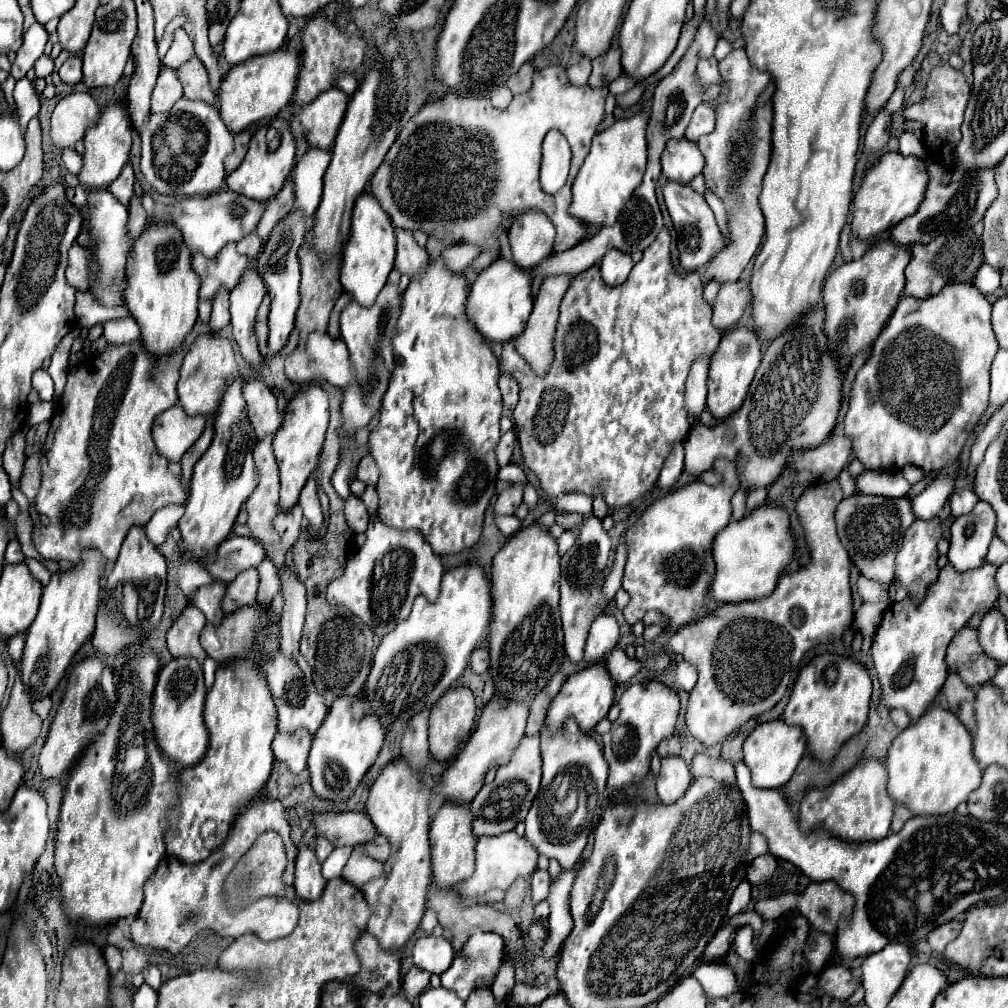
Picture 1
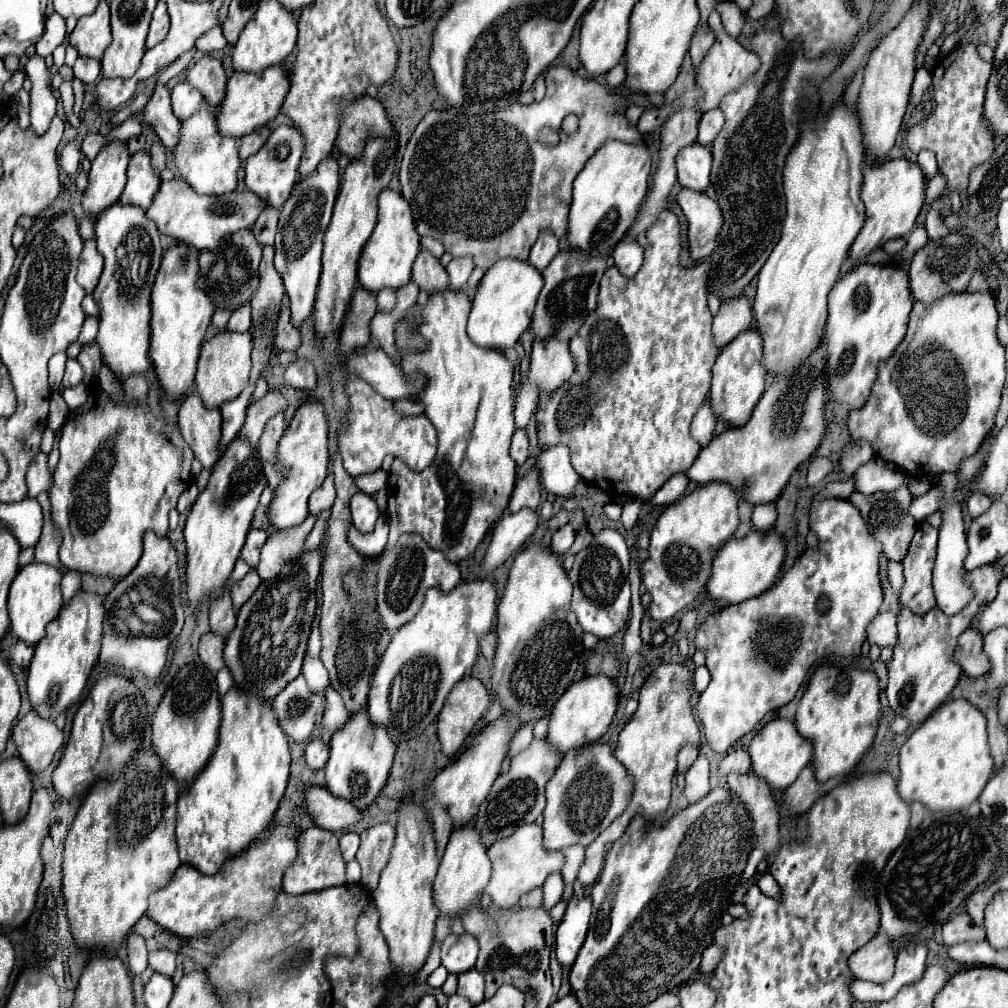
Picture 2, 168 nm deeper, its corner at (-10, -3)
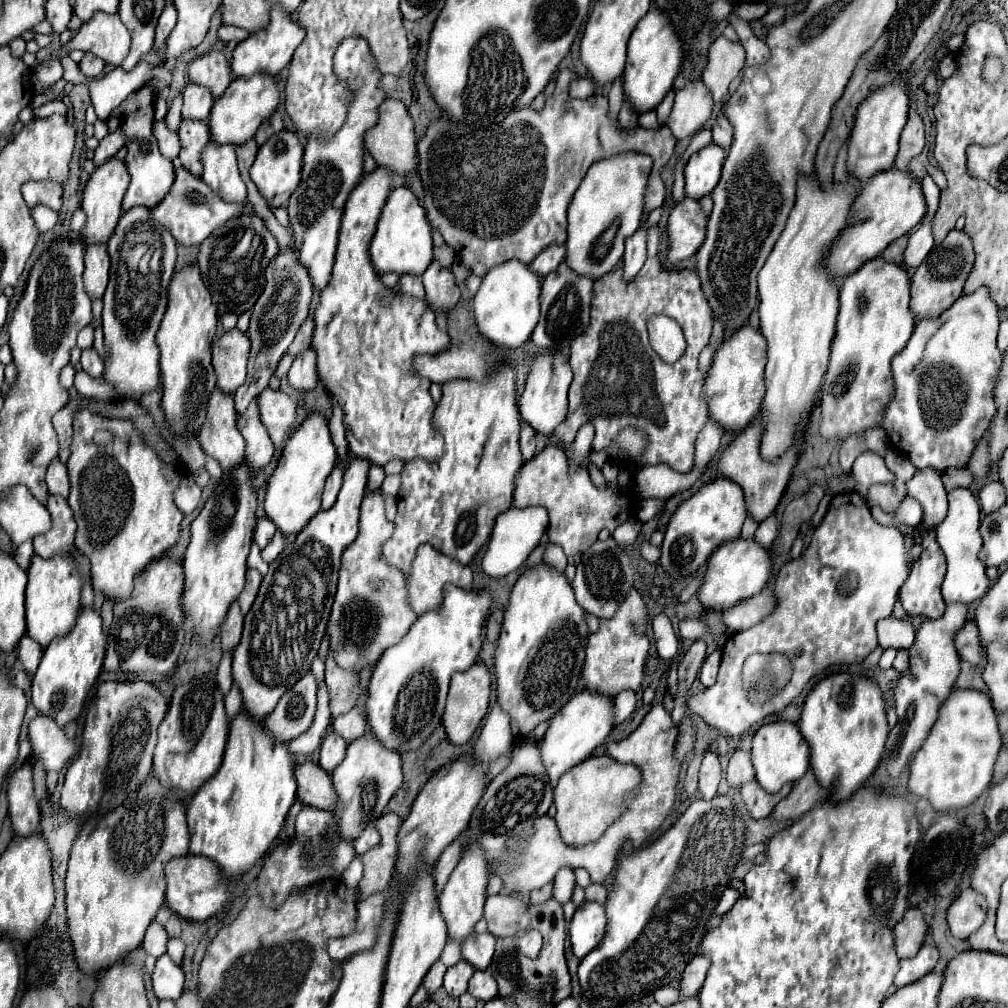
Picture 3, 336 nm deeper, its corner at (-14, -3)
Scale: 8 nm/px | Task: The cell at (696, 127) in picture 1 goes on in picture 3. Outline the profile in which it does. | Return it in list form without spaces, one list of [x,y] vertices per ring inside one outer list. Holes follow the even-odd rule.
[[[718,117],[716,123],[712,125],[712,139],[716,145],[720,145],[728,151],[730,143],[732,143],[732,125],[728,123],[726,117]]]

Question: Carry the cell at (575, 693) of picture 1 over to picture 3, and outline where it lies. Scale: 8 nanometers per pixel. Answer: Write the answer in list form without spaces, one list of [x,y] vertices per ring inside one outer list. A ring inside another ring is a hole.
[[[580,691],[576,693],[554,719],[550,719],[550,727],[540,741],[540,751],[542,751],[542,763],[548,771],[550,783],[558,783],[560,775],[570,771],[574,765],[582,763],[592,755],[592,751],[606,741],[614,727],[614,703],[610,695],[602,695],[596,691]]]

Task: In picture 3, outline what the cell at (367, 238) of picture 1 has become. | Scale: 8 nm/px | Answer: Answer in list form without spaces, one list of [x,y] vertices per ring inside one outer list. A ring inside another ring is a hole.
[[[396,187],[390,193],[370,245],[370,259],[378,275],[384,275],[384,273],[422,275],[430,265],[432,261],[430,225],[428,225],[424,207],[420,207],[420,201],[408,187]]]

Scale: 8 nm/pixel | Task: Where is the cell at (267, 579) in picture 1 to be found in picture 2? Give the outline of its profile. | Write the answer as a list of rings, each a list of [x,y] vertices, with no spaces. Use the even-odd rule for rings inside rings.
[[[310,515],[304,523],[296,527],[272,531],[266,545],[262,547],[260,563],[256,565],[256,571],[264,581],[274,579],[286,561],[292,561],[302,553],[304,541],[310,535],[314,523],[316,523],[316,517]]]

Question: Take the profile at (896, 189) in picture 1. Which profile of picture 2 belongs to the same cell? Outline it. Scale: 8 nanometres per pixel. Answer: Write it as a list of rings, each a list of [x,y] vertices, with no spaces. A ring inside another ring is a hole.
[[[902,157],[902,159],[892,159],[874,167],[864,169],[864,183],[862,183],[862,201],[866,205],[866,223],[860,229],[858,237],[854,239],[848,255],[854,263],[866,263],[866,257],[882,247],[890,239],[898,239],[908,235],[914,225],[916,217],[924,205],[924,191],[926,191],[926,179],[922,175],[922,169]]]

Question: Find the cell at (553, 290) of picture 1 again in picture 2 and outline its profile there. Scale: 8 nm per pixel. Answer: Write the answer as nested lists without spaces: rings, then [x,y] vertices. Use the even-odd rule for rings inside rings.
[[[550,339],[550,341],[534,341],[532,345],[532,353],[530,353],[530,367],[528,367],[528,375],[526,379],[520,383],[518,395],[516,395],[516,407],[514,407],[514,417],[516,417],[516,427],[524,429],[528,425],[528,421],[534,417],[536,409],[538,409],[538,401],[542,395],[552,395],[554,391],[558,391],[558,387],[570,379],[574,371],[572,365],[572,355],[568,349],[568,343],[562,343],[560,339]]]

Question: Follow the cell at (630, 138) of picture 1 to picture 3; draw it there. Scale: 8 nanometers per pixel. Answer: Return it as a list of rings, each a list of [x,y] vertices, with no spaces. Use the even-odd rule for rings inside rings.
[[[620,153],[590,165],[568,207],[566,263],[574,273],[598,279],[618,265],[624,253],[624,239],[632,237],[642,223],[650,169],[652,159],[642,153]]]

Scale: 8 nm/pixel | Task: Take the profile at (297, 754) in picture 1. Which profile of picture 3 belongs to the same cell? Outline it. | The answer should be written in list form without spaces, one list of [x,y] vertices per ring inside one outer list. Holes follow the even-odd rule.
[[[330,733],[324,737],[324,741],[320,745],[320,765],[326,773],[332,773],[334,767],[344,759],[346,745],[348,743],[336,733]]]

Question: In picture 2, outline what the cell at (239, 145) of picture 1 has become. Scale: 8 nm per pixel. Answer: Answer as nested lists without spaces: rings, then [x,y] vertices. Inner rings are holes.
[[[258,127],[250,135],[242,137],[240,139],[240,159],[246,161],[250,155],[254,155],[266,143],[266,139],[270,137],[270,133],[272,133],[270,127]]]

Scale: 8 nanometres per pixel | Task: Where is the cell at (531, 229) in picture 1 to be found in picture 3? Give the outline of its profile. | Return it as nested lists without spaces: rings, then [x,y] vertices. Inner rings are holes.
[[[550,245],[546,247],[532,263],[530,267],[540,275],[540,277],[546,277],[550,271],[556,271],[558,263],[564,259],[564,245]]]

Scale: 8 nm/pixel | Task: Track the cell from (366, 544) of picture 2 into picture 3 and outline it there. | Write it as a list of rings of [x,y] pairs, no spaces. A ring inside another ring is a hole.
[[[354,459],[350,463],[336,503],[310,519],[310,523],[286,545],[282,555],[270,563],[270,569],[262,579],[258,599],[244,619],[242,639],[232,653],[232,675],[242,693],[244,707],[254,719],[270,715],[278,699],[310,671],[326,631],[342,553],[358,535],[358,509],[364,495],[362,491],[366,489],[368,469],[370,463],[364,459]],[[292,601],[296,601],[296,625],[288,625],[288,607]]]

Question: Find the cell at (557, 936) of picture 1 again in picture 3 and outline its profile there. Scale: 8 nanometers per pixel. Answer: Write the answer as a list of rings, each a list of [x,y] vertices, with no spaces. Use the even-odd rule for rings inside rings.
[[[586,901],[582,903],[572,921],[570,921],[570,943],[572,943],[572,953],[582,959],[586,957],[600,941],[604,935],[604,925],[606,925],[606,915],[604,915],[604,905],[596,901]]]

